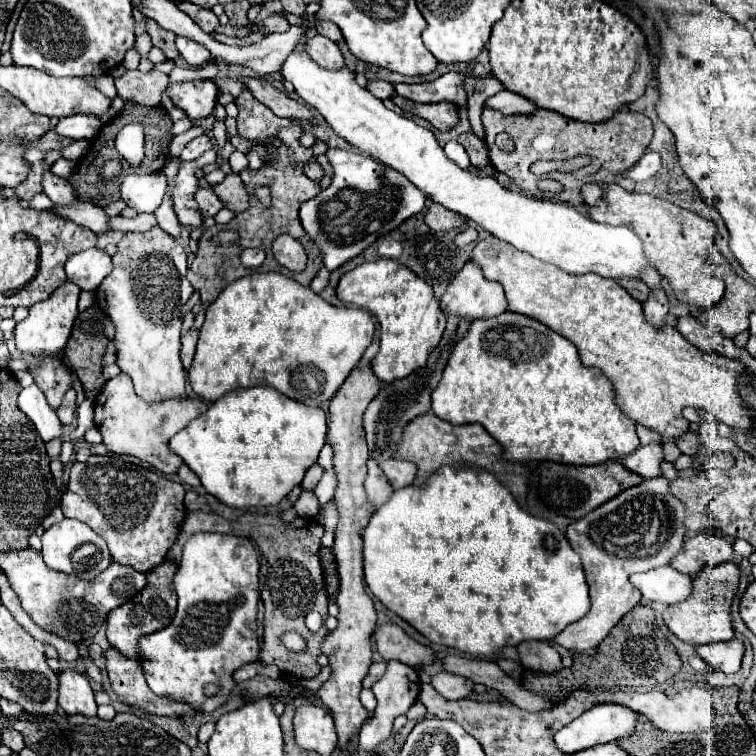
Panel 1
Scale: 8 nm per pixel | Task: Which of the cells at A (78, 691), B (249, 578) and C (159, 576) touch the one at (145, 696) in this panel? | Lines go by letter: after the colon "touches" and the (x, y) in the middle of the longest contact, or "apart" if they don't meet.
A: apart
B: touches (163, 695)
C: touches (123, 653)

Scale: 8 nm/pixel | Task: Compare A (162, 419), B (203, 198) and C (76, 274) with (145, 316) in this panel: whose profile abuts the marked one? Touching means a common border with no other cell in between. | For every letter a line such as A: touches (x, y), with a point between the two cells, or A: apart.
A: touches (142, 397)
B: apart
C: touches (107, 275)

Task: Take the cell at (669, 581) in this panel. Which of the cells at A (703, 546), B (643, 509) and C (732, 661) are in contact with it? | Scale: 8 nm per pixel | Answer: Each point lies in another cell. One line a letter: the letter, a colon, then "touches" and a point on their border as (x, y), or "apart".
A: touches (680, 571)
B: touches (640, 572)
C: apart

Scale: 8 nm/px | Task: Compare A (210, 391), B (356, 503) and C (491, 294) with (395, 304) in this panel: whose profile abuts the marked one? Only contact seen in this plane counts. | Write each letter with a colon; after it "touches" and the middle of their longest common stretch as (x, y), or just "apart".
A: touches (365, 310)
B: touches (374, 374)
C: touches (440, 308)

